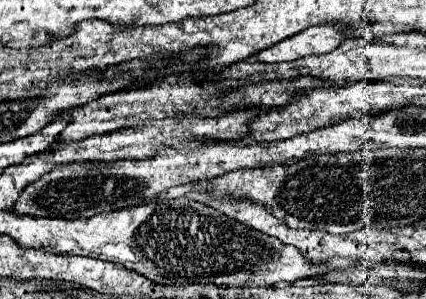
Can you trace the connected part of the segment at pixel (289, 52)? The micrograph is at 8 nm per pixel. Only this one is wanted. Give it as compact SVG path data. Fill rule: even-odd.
M319 25L305 29L303 33L289 37L287 41L279 41L271 49L257 53L257 59L263 63L283 63L295 61L307 55L321 55L333 51L345 39L345 31L337 25Z

